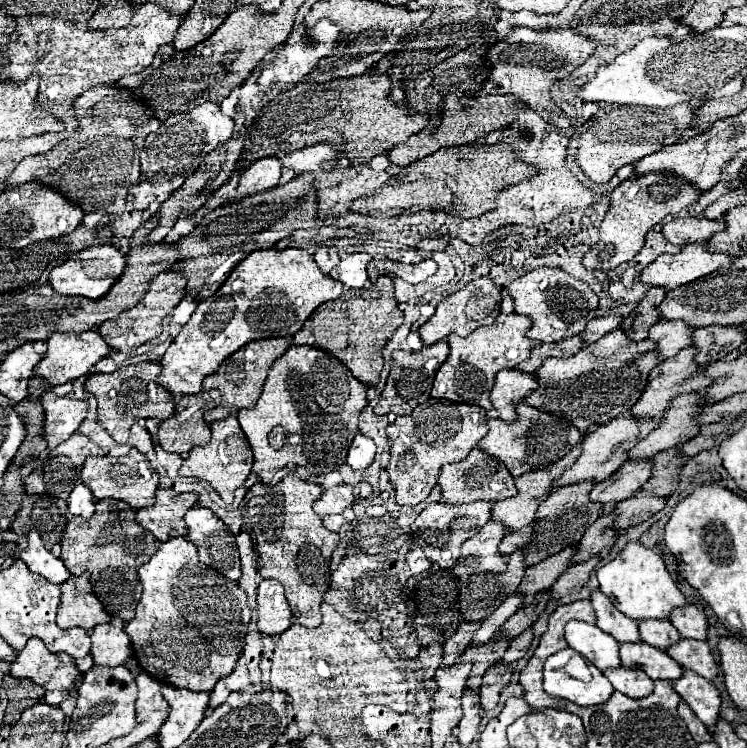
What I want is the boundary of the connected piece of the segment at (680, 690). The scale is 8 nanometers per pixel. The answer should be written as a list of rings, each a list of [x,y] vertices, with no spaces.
[[[684,671],[680,679],[670,681],[670,685],[676,689],[676,693],[690,705],[690,709],[698,715],[698,719],[708,725],[710,731],[714,731],[714,725],[718,723],[720,713],[720,693],[718,689],[704,677]]]

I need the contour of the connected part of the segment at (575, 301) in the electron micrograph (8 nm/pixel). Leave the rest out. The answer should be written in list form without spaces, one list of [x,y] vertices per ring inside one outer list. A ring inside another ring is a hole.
[[[538,267],[532,273],[510,283],[510,295],[516,305],[518,315],[528,315],[534,325],[528,331],[532,341],[540,343],[558,343],[568,337],[580,335],[586,323],[596,317],[598,309],[598,295],[580,279],[574,279],[566,271],[558,267]]]

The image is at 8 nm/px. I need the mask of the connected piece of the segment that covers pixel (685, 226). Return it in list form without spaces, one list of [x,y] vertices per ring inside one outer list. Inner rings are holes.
[[[686,217],[676,219],[664,225],[664,237],[674,245],[690,245],[690,243],[706,243],[714,233],[724,231],[724,221],[712,221],[706,217]]]

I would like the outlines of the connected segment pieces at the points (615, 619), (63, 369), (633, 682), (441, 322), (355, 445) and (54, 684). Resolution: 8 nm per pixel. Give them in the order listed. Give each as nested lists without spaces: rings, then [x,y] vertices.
[[[592,591],[592,605],[596,611],[596,625],[612,635],[618,643],[640,643],[640,631],[638,623],[634,619],[628,619],[622,615],[602,591]]]
[[[84,331],[84,333],[54,333],[48,339],[48,351],[44,359],[36,365],[36,375],[46,379],[52,385],[64,385],[68,381],[74,381],[78,377],[84,377],[90,373],[90,369],[104,357],[110,355],[110,347],[102,339],[100,333],[96,331]]]
[[[620,667],[620,669],[608,669],[608,671],[604,671],[604,675],[616,691],[620,691],[622,695],[632,697],[632,699],[648,697],[654,691],[654,681],[648,679],[648,675],[640,669]]]
[[[478,277],[478,279],[470,281],[464,289],[442,299],[436,307],[434,317],[420,327],[420,335],[422,335],[424,345],[434,345],[438,341],[444,341],[450,333],[470,335],[472,331],[476,331],[476,327],[492,325],[496,321],[496,317],[500,315],[500,303],[502,303],[502,295],[500,295],[500,289],[494,287],[492,279]]]
[[[358,433],[350,445],[350,451],[348,451],[348,459],[346,463],[356,469],[356,471],[362,471],[366,467],[372,465],[374,461],[374,453],[376,453],[376,445],[370,437],[364,437],[362,433]]]
[[[34,637],[10,665],[10,675],[18,679],[32,679],[46,691],[72,691],[80,681],[80,671],[70,655],[50,653],[44,641]]]

